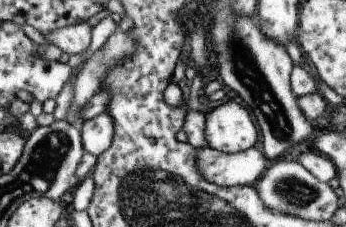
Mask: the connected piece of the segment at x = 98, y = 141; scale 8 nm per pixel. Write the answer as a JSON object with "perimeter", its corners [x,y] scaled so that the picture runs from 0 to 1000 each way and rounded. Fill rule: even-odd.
{"perimeter":[[[301,493],[228,551],[243,665],[283,692],[324,639],[329,555],[324,515]]]}

